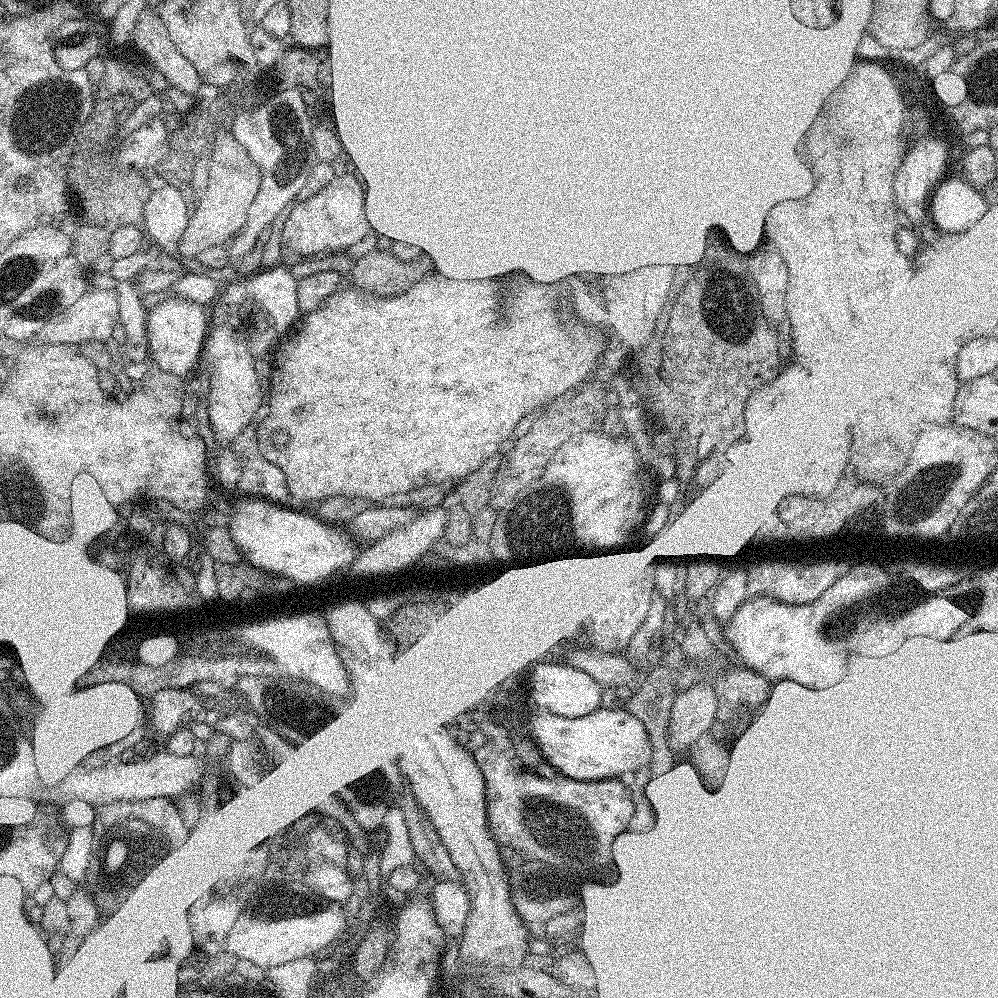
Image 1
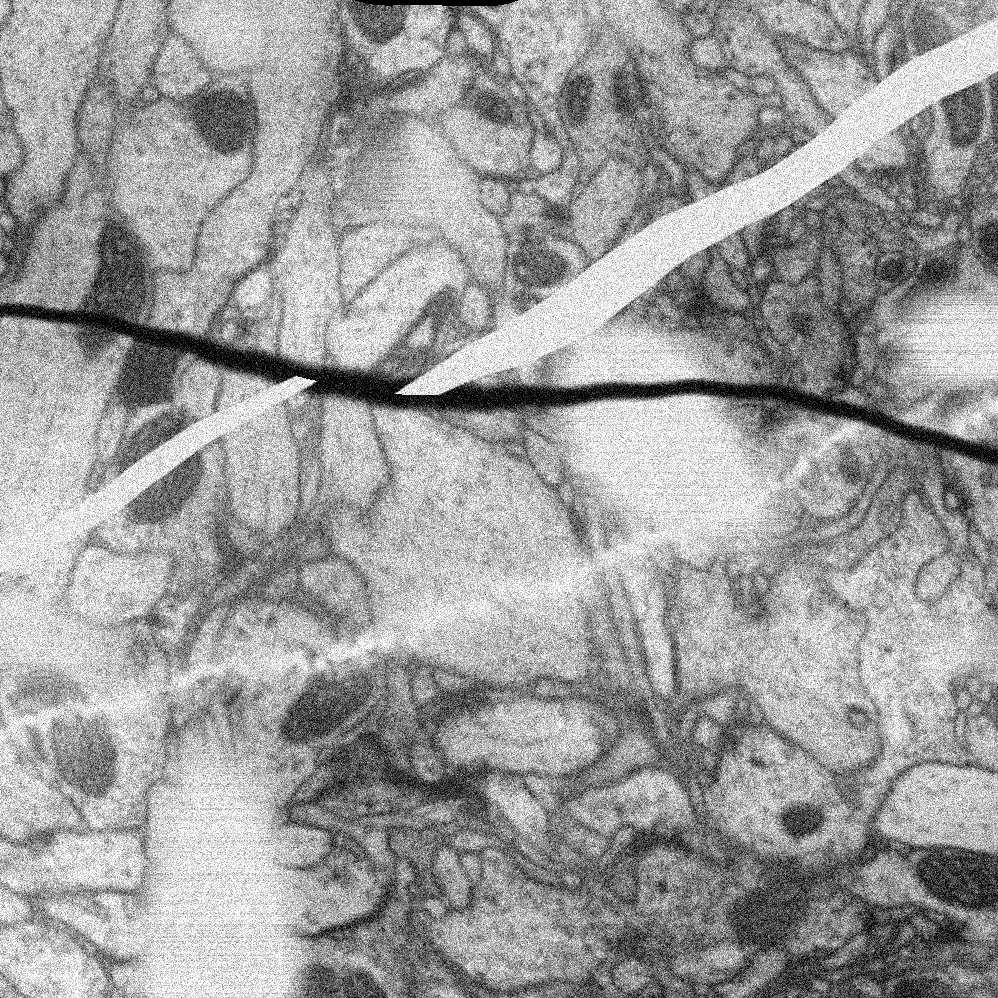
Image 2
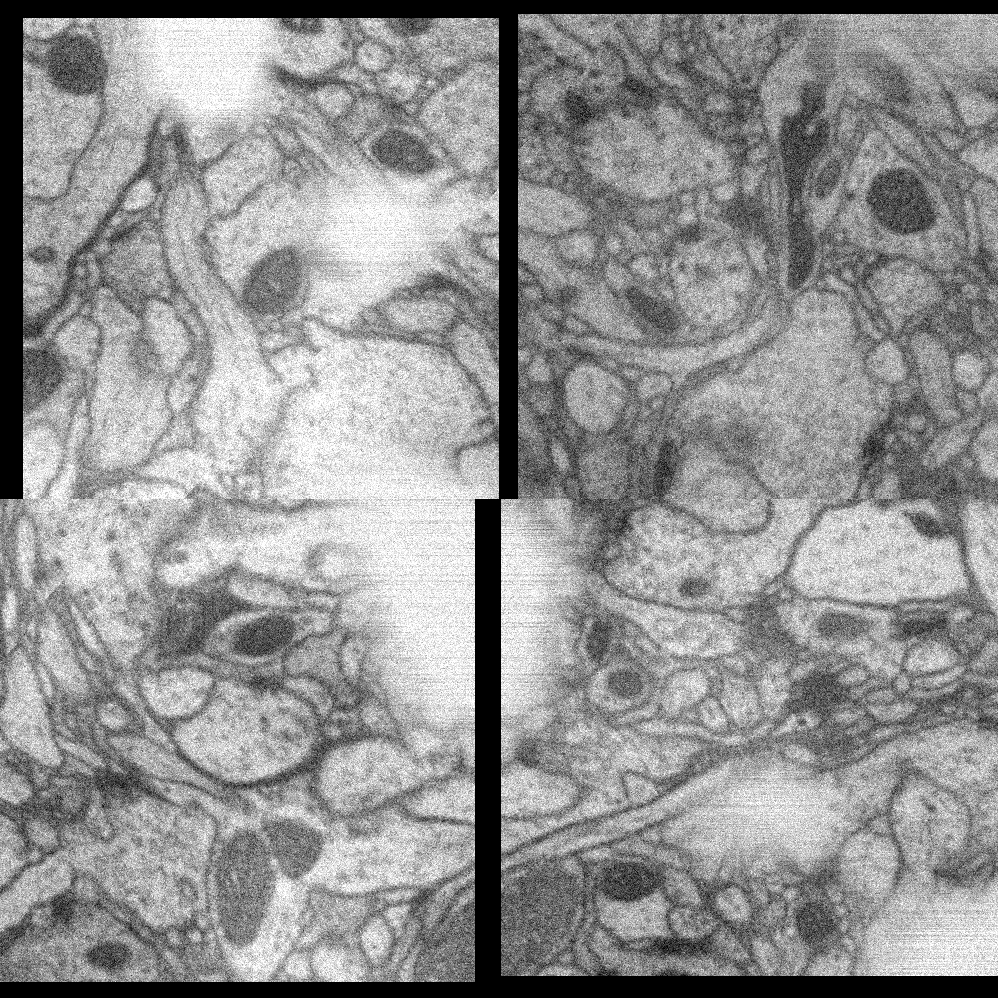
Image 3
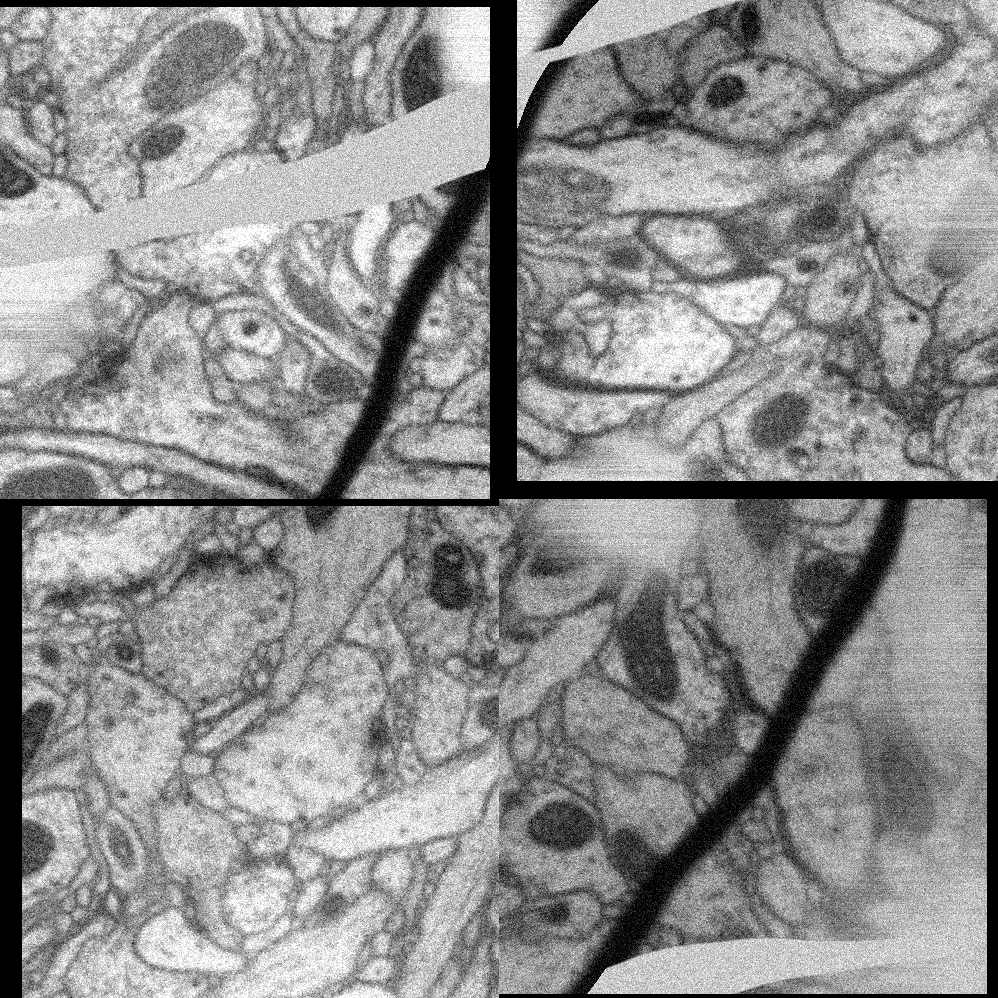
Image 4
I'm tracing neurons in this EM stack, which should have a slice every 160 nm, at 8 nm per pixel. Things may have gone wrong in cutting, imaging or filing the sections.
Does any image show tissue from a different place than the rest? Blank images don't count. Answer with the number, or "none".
none

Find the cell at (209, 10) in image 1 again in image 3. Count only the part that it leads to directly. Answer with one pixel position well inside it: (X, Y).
(462, 114)

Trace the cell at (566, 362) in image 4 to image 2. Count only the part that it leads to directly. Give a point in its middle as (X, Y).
(340, 890)

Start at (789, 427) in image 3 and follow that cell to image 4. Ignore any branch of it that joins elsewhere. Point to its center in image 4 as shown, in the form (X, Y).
(98, 13)

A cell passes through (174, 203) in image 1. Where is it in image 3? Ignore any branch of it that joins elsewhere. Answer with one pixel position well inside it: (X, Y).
(578, 248)

